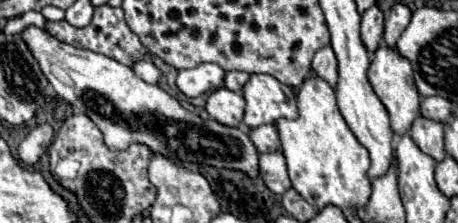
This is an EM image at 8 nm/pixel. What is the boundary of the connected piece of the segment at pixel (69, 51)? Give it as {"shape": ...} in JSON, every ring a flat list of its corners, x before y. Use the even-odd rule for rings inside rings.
{"shape":[[28,27,22,37,28,43,32,55,38,59,56,95,68,101,76,111,86,113,100,127,110,149,126,149,130,143,144,143,154,153,176,163,190,161,238,169,250,177,258,175,258,151,246,131,220,125,214,119,200,119,198,115,186,111,164,89,142,81,130,67,110,57,62,43,36,27]]}

